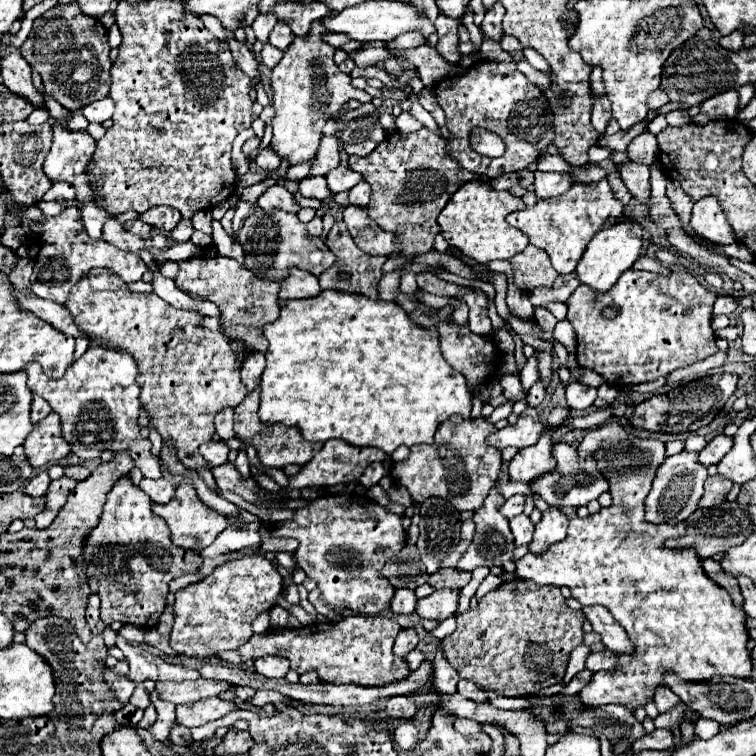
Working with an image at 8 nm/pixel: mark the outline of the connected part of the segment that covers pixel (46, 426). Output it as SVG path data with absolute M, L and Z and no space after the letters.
M50 412L44 420L34 424L32 434L24 442L26 456L34 468L54 464L70 454L70 444L62 436L60 416Z

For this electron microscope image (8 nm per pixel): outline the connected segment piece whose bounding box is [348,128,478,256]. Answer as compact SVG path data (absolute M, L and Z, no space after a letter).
M422 128L414 134L390 134L368 156L350 156L350 168L372 186L368 216L386 232L392 232L402 242L404 256L424 254L432 250L434 236L440 232L436 216L460 188L460 184L478 178L476 174L460 168L456 160L444 152L444 138Z

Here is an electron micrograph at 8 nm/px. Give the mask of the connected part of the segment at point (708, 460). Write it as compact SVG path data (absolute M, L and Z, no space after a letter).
M718 434L714 436L708 446L700 452L700 462L704 466L710 466L710 464L718 464L722 460L722 456L732 448L732 436L726 436L726 434Z

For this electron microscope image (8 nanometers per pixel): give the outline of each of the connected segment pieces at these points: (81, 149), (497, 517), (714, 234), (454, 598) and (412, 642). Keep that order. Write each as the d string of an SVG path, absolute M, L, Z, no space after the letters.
M64 124L52 126L54 140L44 160L44 172L50 180L62 180L76 188L86 184L86 164L96 148L96 140L88 130L70 130Z
M492 488L486 496L482 508L476 510L476 536L472 546L456 564L458 570L474 570L476 566L502 566L504 562L512 560L512 552L516 548L514 536L508 528L508 518L504 518L498 508L504 504L504 498Z
M704 196L698 202L694 202L690 226L698 236L702 236L714 244L726 246L726 244L736 242L734 232L728 226L728 222L722 214L722 208L714 196Z
M442 588L442 590L432 592L432 594L426 596L426 598L420 598L420 600L418 600L418 606L416 606L416 612L418 612L422 618L432 618L432 620L442 622L444 618L456 614L458 598L460 598L460 590Z
M402 628L400 634L396 636L394 642L394 654L396 656L406 656L410 650L414 650L418 644L418 634L414 628Z

